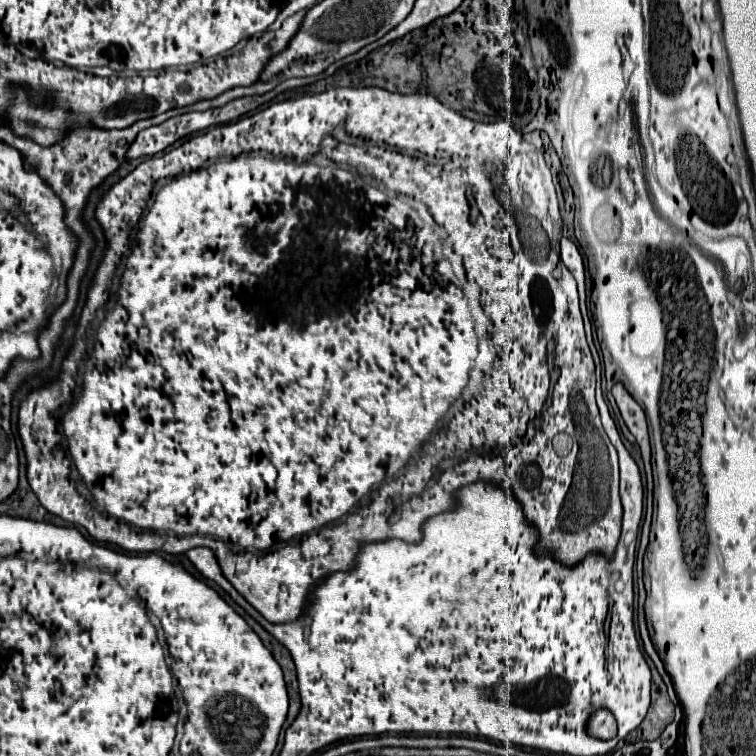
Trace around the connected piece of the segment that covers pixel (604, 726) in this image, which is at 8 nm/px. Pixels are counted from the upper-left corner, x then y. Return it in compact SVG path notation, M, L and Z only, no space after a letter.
M598 710L596 714L592 714L592 720L588 722L588 732L592 732L592 736L600 736L606 740L616 736L614 716L608 710Z

